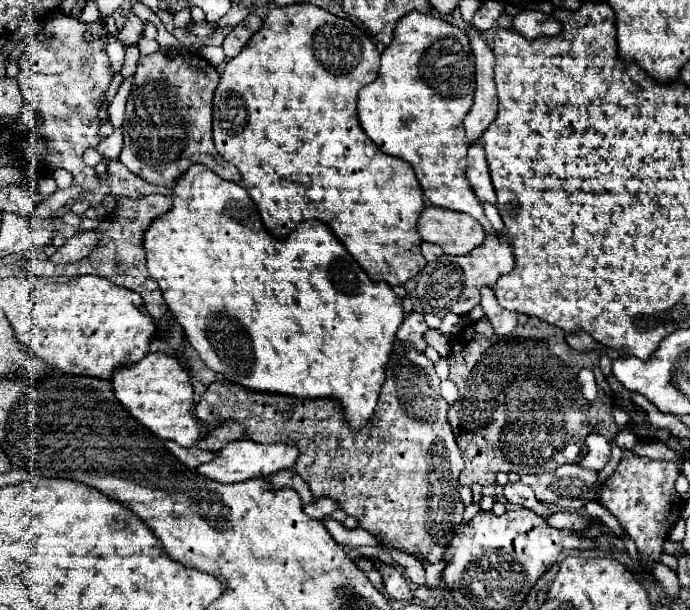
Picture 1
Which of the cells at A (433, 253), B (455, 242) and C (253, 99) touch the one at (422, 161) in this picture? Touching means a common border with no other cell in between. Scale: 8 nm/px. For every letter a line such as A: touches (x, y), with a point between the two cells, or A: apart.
A: apart
B: touches (455, 211)
C: touches (376, 145)

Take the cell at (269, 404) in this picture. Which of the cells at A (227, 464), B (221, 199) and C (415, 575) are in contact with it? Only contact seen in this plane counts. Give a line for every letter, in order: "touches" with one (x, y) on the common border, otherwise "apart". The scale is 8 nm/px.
A: touches (276, 443)
B: touches (324, 398)
C: touches (403, 551)

